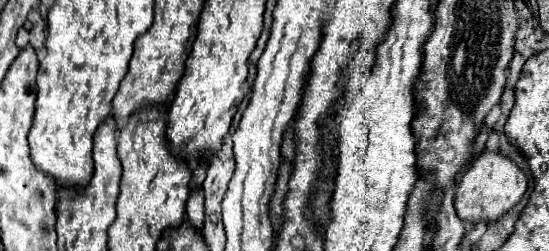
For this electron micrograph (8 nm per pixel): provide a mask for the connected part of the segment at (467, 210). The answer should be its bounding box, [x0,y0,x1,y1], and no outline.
[454,152,528,224]

